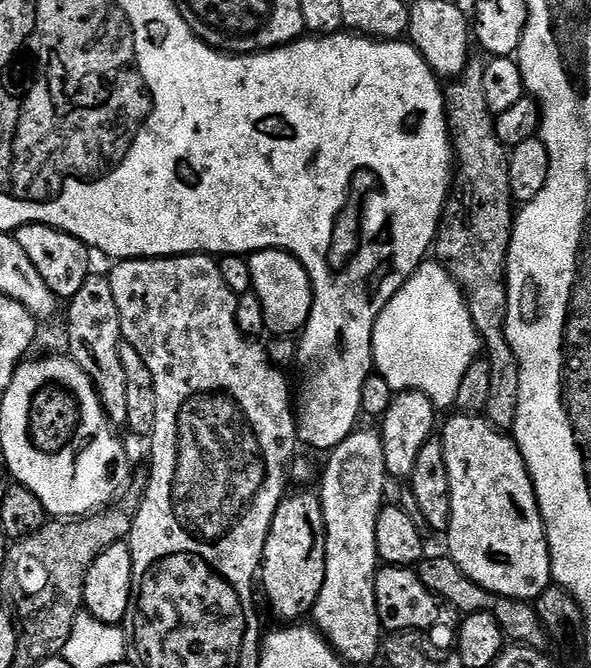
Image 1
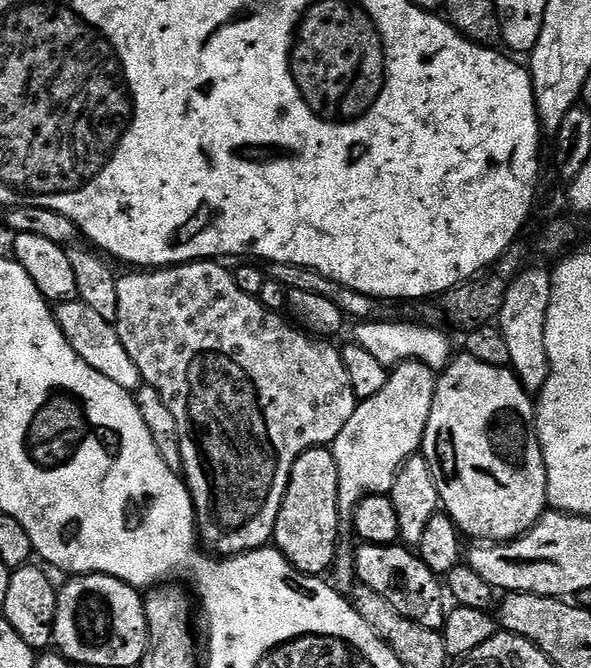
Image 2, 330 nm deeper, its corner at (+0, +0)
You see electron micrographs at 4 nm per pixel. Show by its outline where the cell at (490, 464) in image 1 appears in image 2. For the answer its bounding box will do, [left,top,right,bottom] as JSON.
[422,354,548,542]

